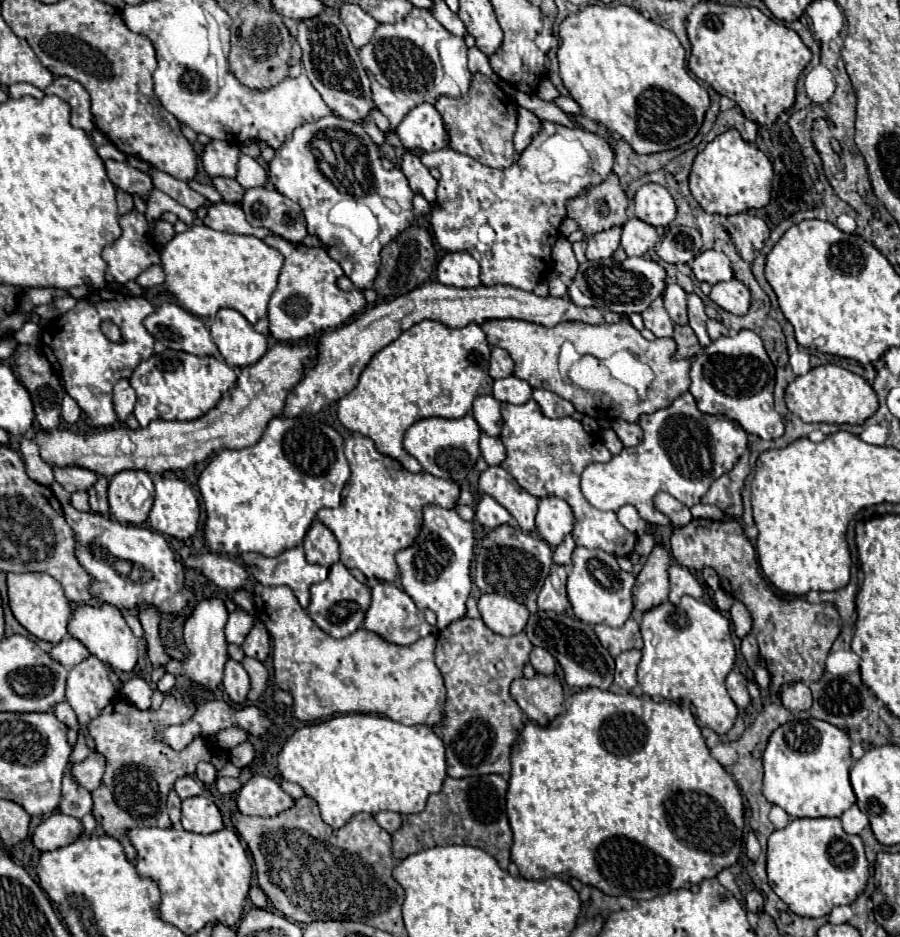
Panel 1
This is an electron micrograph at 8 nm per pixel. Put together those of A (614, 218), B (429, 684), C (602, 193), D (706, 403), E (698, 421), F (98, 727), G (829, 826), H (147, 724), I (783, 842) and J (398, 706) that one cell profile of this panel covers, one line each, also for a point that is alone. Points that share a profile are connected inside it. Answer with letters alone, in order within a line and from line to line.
A C
B J
D
E
F H
G I

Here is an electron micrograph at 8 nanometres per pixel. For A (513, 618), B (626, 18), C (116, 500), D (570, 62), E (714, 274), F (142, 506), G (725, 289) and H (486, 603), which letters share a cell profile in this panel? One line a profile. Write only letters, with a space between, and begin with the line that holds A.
A H
B D
C F
E
G

